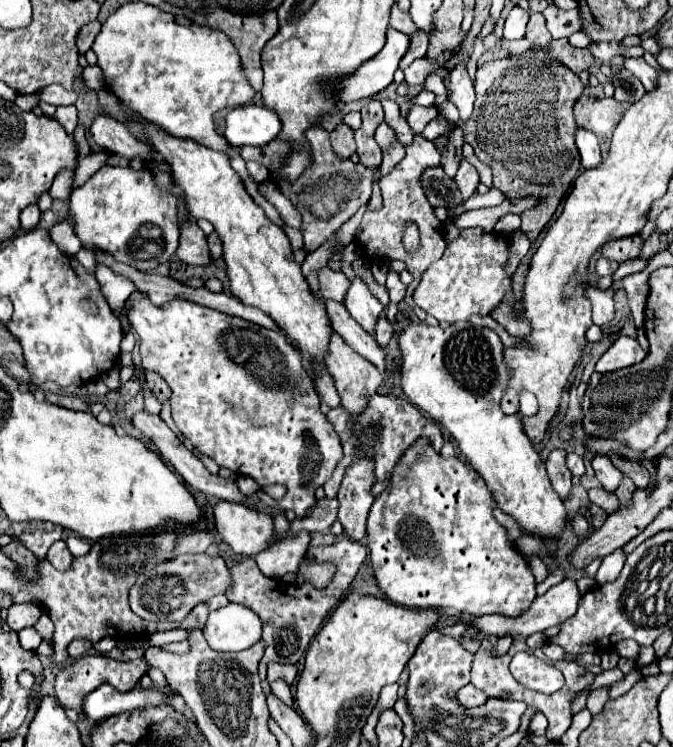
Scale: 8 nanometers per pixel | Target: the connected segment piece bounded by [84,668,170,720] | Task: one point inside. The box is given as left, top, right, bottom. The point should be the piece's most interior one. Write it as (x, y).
(105, 701)

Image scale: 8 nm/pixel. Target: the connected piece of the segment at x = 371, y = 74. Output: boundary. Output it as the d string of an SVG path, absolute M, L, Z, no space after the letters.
M388 28L384 48L376 56L372 56L372 60L366 60L360 68L356 68L352 76L338 80L338 88L334 88L334 98L340 102L352 102L384 90L394 80L394 72L400 64L400 58L408 50L408 44L408 34Z

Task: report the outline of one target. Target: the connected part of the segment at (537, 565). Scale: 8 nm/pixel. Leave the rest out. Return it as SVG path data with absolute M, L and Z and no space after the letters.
M524 554L524 560L526 560L526 564L530 566L530 570L532 570L534 578L536 578L536 583L541 583L544 578L547 578L549 575L548 568L538 556L526 556L526 554Z

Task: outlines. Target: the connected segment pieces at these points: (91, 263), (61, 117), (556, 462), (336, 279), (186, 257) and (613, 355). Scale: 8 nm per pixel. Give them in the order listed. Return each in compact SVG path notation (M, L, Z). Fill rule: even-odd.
M80 250L78 254L76 254L76 260L80 262L80 264L84 264L86 268L88 268L88 272L92 272L94 274L94 270L96 270L96 258L94 258L94 254L92 252L88 252L88 250Z
M75 105L59 106L54 118L63 126L69 136L72 136L78 123L78 112Z
M552 450L550 458L548 458L548 464L546 464L550 484L560 494L560 498L568 498L570 488L572 488L572 474L568 472L568 468L564 464L564 458L566 458L564 450Z
M330 268L320 270L320 294L326 300L336 300L344 304L344 292L348 292L350 280L344 276L344 272L334 272Z
M196 222L182 224L180 228L180 246L178 246L178 258L186 264L198 264L198 266L208 266L214 264L214 258L210 256L208 250L208 236L196 226Z
M620 336L596 362L596 372L612 372L618 368L626 368L632 364L638 364L646 352L640 348L640 344L634 338Z

